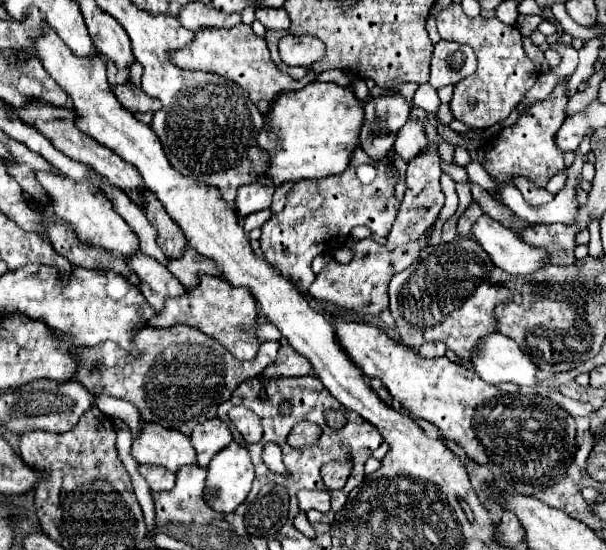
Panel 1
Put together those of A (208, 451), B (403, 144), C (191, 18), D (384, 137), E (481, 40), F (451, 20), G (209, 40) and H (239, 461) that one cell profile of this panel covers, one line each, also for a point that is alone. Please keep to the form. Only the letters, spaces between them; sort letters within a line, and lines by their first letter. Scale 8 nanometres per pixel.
A
B
C
D
E F
G
H

